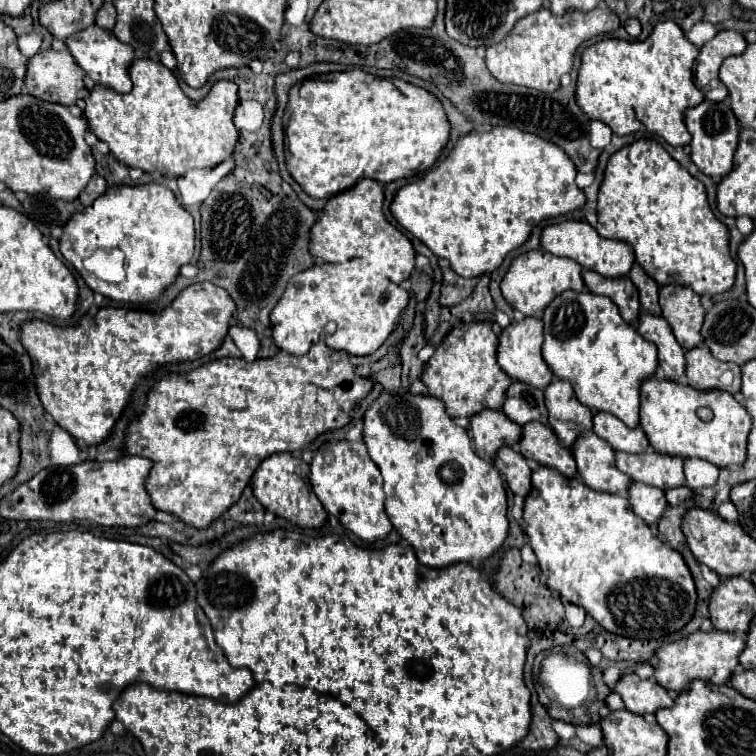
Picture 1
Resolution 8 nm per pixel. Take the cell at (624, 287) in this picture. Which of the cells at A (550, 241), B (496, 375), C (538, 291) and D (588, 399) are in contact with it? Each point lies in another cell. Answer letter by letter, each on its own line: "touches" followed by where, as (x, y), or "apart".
A: touches (604, 275)
B: apart
C: touches (583, 279)
D: touches (613, 303)

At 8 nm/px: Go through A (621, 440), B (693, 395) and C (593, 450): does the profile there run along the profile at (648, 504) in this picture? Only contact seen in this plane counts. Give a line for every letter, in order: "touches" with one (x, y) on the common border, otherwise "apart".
A: apart
B: apart
C: touches (629, 488)

